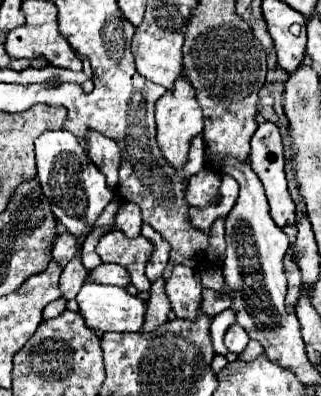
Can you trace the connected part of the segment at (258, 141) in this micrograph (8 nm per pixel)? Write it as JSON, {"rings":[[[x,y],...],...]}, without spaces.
{"rings":[[[263,122],[259,124],[257,132],[251,138],[251,152],[249,152],[249,164],[253,168],[253,172],[259,176],[263,188],[265,188],[265,196],[269,200],[269,208],[271,208],[271,218],[275,220],[275,224],[279,228],[287,226],[287,224],[295,224],[295,204],[287,192],[287,180],[285,180],[285,148],[283,148],[283,140],[279,134],[279,128],[273,122]]]}

